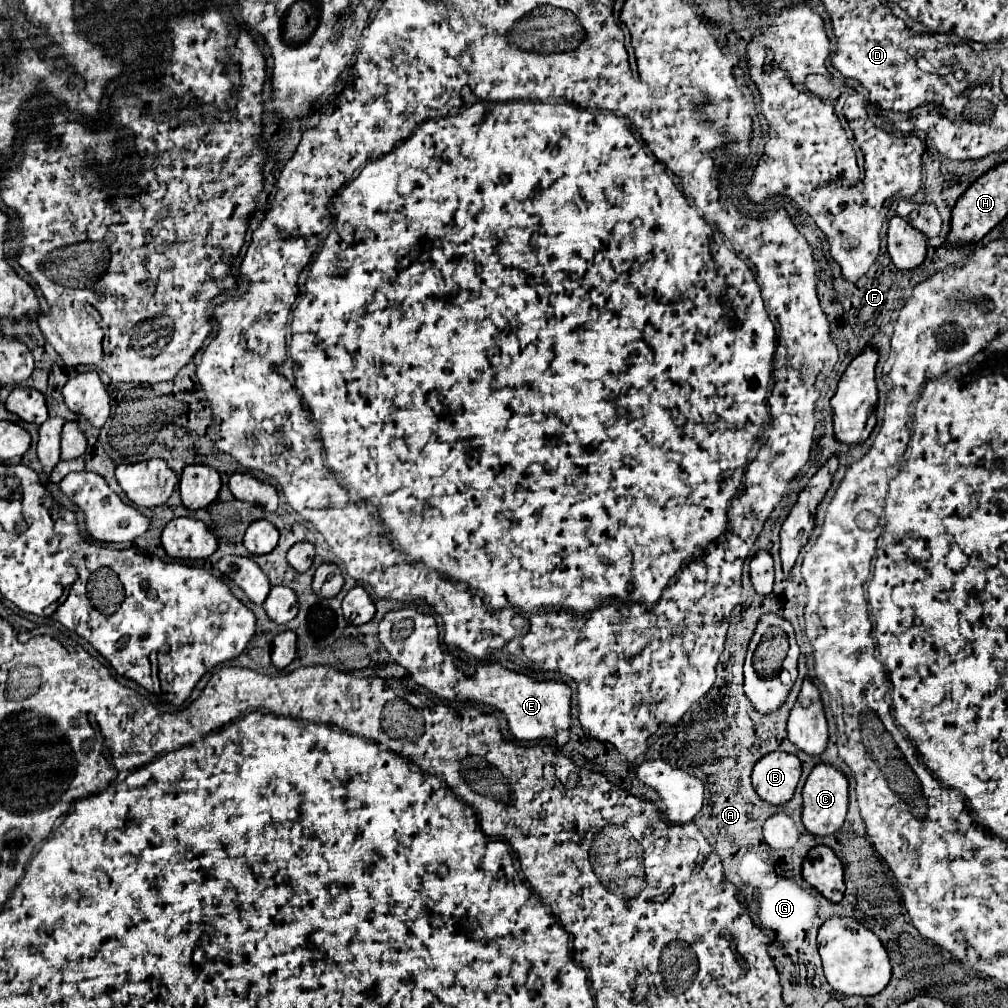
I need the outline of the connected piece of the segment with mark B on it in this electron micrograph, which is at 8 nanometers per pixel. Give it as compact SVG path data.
M772 751L756 763L752 771L752 785L764 801L782 805L792 799L800 771L802 763L796 755L786 751Z

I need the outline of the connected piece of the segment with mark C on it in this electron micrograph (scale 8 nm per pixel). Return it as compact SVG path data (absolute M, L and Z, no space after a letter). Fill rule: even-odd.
M828 763L816 765L804 785L804 811L802 811L804 827L810 833L820 835L820 837L834 835L840 829L840 825L844 823L846 811L848 811L848 779L846 779L846 775Z

